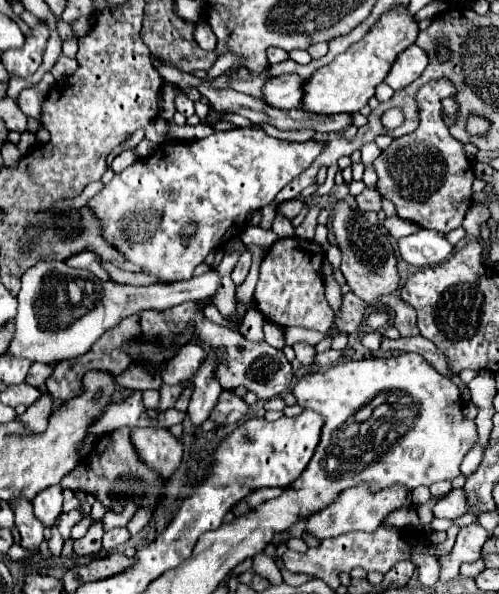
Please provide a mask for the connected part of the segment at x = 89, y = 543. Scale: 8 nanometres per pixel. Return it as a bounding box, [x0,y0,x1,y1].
[75,520,103,554]

